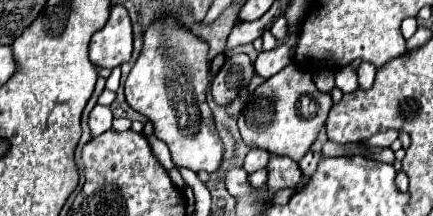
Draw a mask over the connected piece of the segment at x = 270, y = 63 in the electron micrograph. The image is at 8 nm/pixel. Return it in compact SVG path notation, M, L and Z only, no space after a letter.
M299 26L293 30L291 38L281 48L259 54L259 58L255 60L255 74L259 74L261 78L267 80L273 74L277 74L281 68L285 68L287 64L293 62L293 50L295 50L295 42L297 42L297 30L299 30Z

